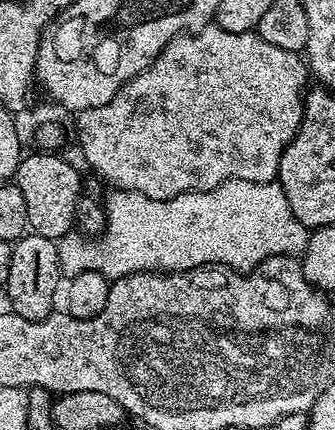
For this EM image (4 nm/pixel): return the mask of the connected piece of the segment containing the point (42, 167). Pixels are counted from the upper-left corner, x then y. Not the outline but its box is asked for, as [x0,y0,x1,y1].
[16,154,82,241]

